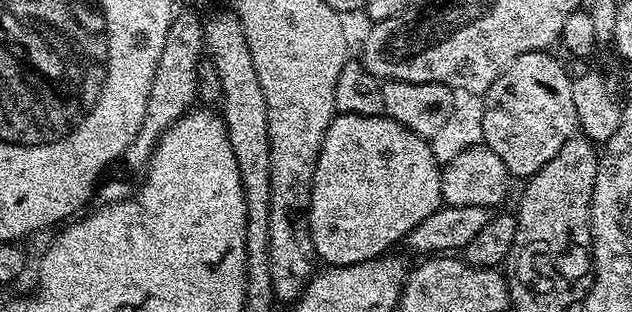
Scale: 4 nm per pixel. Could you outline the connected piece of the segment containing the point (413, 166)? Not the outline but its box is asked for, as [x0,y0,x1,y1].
[309,113,442,267]

